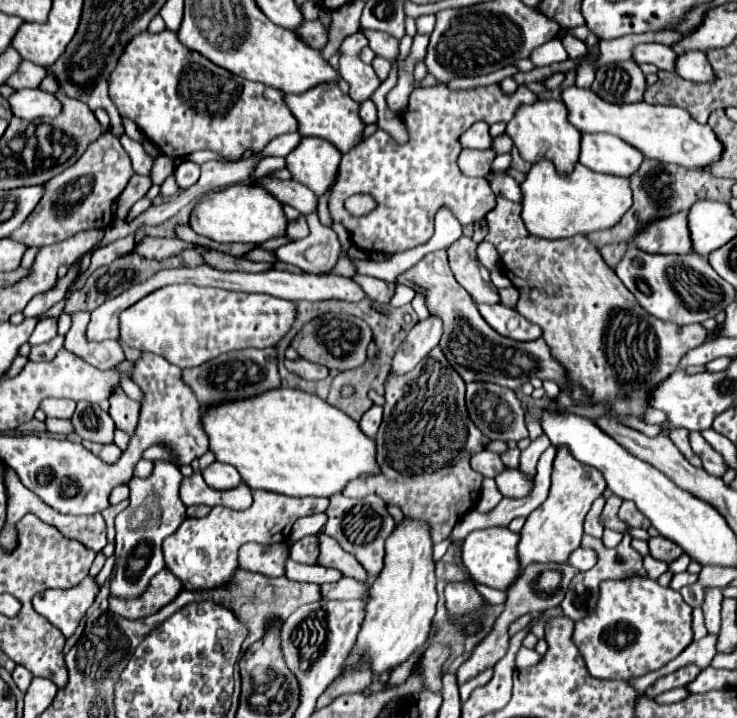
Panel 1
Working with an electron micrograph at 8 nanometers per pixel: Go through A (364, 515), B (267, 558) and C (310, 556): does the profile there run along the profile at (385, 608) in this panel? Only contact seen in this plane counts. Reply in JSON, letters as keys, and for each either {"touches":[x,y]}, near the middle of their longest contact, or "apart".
{"A":{"touches":[384,551]},"B":"apart","C":"apart"}

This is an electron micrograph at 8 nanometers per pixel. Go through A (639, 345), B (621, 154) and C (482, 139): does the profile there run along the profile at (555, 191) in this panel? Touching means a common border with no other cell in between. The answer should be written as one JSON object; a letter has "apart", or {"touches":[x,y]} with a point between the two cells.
{"A":{"touches":[544,237]},"B":{"touches":[600,171]},"C":"apart"}

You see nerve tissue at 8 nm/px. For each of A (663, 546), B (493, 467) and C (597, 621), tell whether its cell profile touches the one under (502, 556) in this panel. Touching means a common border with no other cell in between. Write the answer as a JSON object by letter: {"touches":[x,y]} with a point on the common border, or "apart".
{"A":"apart","B":"apart","C":"apart"}

